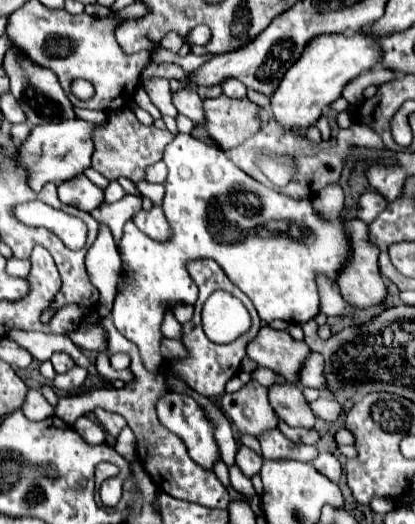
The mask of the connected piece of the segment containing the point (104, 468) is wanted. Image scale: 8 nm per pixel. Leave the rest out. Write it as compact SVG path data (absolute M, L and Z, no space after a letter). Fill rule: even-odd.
M99 463L95 469L94 481L95 481L95 501L99 507L103 507L99 497L99 489L101 483L105 481L105 479L109 479L109 477L115 477L119 473L119 468L115 467L115 465L111 465L111 463Z

